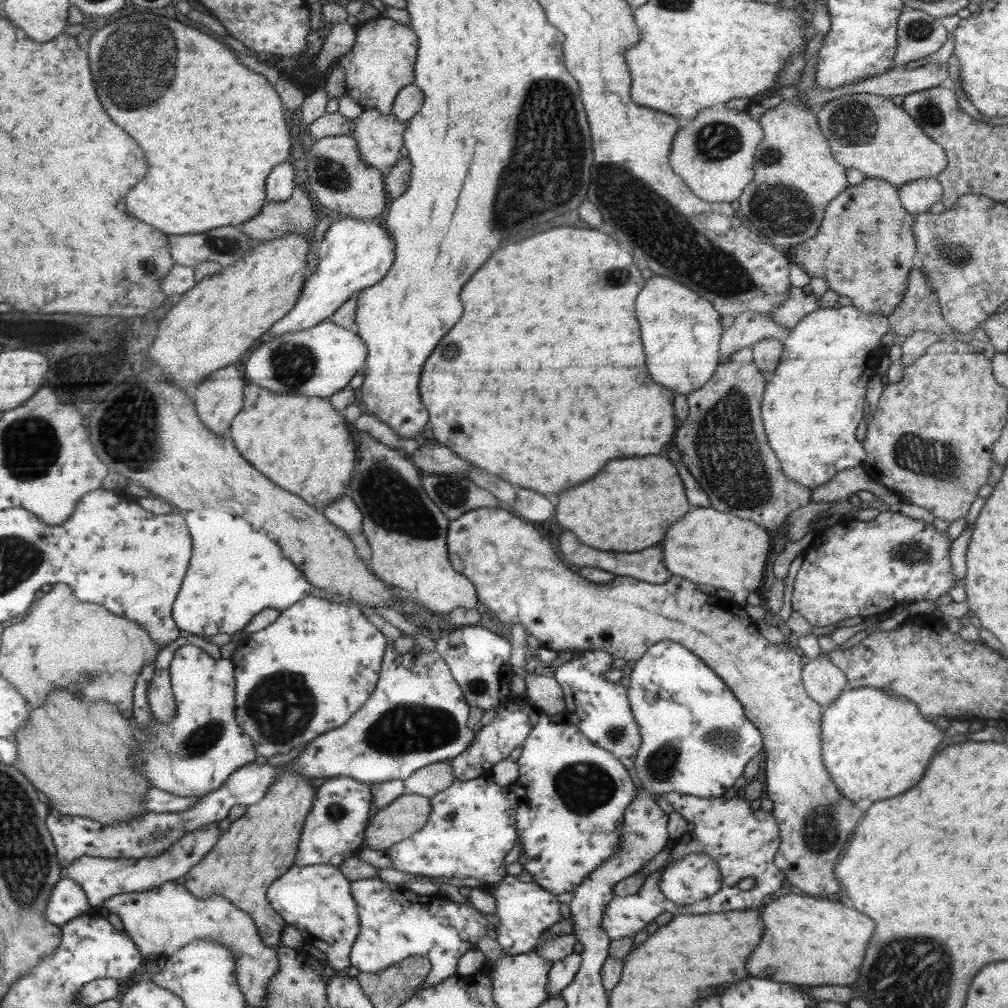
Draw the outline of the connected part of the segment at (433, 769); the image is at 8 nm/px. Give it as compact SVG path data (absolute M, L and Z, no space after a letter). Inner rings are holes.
M450 761L438 762L416 770L403 781L406 792L430 799L436 793L446 790L455 780L450 764Z

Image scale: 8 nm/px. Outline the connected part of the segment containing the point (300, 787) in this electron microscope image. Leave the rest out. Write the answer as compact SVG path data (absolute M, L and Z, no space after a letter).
M286 764L276 770L278 777L264 799L246 808L242 817L231 822L229 830L219 836L214 848L187 873L184 882L184 887L196 898L219 894L247 912L255 920L261 941L272 948L280 946L282 931L287 924L270 906L268 887L295 864L303 824L312 810L317 791L312 787L312 779L288 769Z

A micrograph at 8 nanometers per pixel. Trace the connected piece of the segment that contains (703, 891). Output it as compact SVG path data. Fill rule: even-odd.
M663 849L658 852L655 857L652 857L643 869L641 869L640 875L648 877L660 869L664 869L662 876L660 876L659 887L661 893L673 902L673 904L679 904L680 906L686 906L687 904L694 904L699 900L710 898L713 894L716 894L722 886L722 876L720 876L720 870L716 868L717 864L715 860L712 860L711 856L704 853L688 853L682 858L672 860L671 855L673 852Z

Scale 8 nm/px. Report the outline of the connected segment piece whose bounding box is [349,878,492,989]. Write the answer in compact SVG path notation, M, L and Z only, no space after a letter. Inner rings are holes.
M379 878L354 880L351 884L352 898L359 910L360 932L352 945L349 959L359 972L380 972L409 956L424 956L431 962L431 971L421 984L421 988L425 989L456 973L459 958L467 950L476 947L483 936L492 934L487 918L469 900L467 903L457 903L447 899L444 893L419 895L406 888L390 888Z

